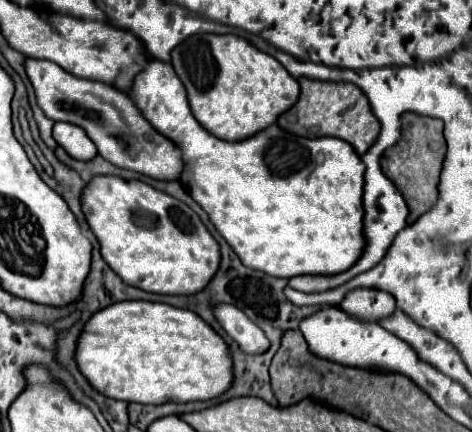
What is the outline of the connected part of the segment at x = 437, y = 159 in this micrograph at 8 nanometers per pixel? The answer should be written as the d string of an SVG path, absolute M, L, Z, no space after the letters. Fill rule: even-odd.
M405 112L401 116L401 140L385 150L381 156L381 168L387 174L387 178L399 188L399 192L405 196L405 202L409 206L407 224L413 224L423 212L427 212L435 198L437 198L437 182L439 182L439 170L441 162L447 150L445 138L443 138L443 120L429 118L413 112Z

